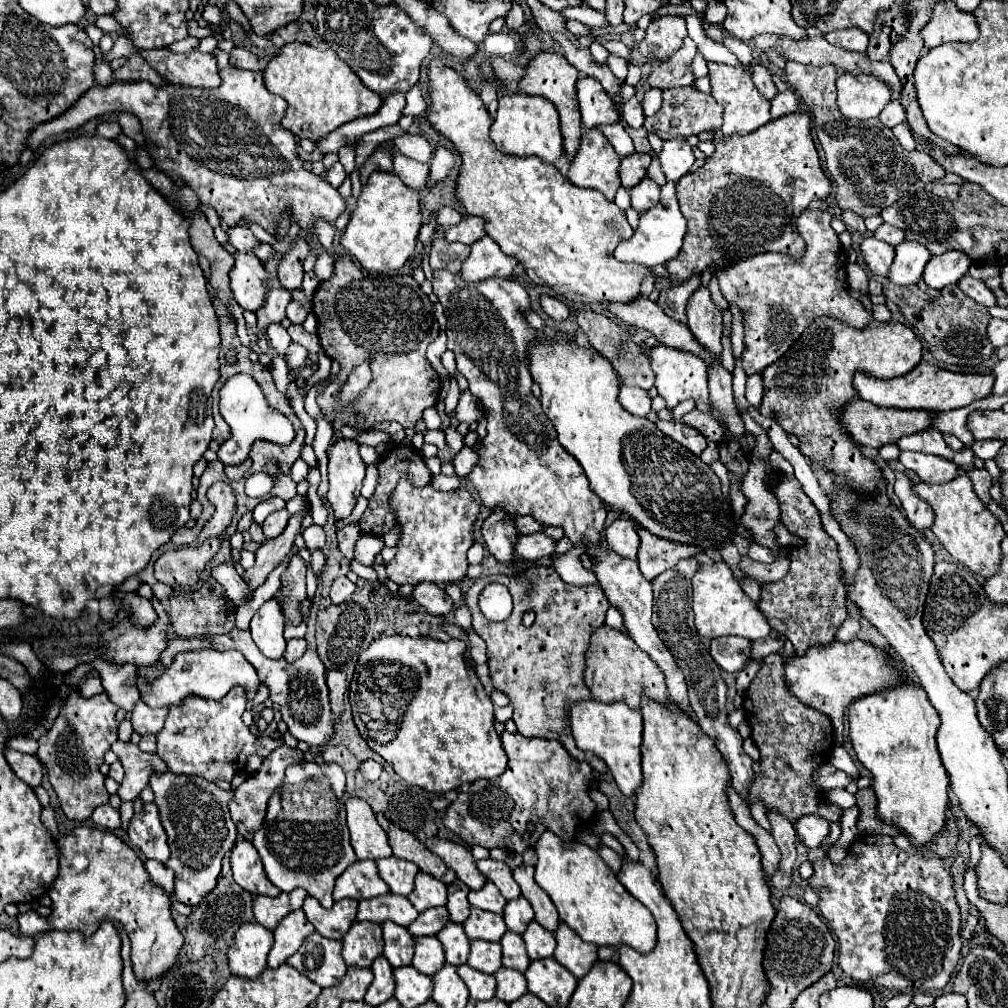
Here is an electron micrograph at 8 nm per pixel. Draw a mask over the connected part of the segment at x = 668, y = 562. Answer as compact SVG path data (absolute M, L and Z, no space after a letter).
M635 522L635 530L641 538L637 562L641 574L647 580L657 578L661 572L673 568L681 558L695 556L697 552L701 552L701 548L695 544L679 544L679 542L659 538L649 530L645 530L643 526L637 526L637 522Z

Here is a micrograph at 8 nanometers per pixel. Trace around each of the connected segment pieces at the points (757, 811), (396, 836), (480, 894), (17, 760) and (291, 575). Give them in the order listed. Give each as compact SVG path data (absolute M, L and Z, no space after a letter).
M760 801L751 806L751 813L756 822L765 830L771 832L771 827L764 810L764 805Z
M377 814L377 822L389 836L389 846L393 848L393 856L415 862L421 872L427 872L441 880L443 884L451 884L457 876L451 868L445 866L445 862L439 856L433 856L425 844L421 844L413 834L407 830L401 830L399 826L393 826L383 814Z
M487 880L481 890L469 892L469 902L475 908L489 910L489 912L495 912L495 914L503 914L503 906L505 906L507 900L501 896L499 888L491 880Z
M5 748L5 758L7 758L7 764L13 768L13 772L17 774L17 778L27 782L31 788L41 784L43 768L37 756L29 756L29 754Z
M295 554L281 576L281 610L289 624L299 626L303 622L299 612L299 602L307 598L305 594L305 562Z

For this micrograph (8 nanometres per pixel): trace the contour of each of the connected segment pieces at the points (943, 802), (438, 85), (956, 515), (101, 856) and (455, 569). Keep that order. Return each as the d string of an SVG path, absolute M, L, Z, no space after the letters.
M915 680L901 690L885 690L883 694L871 694L869 698L859 698L849 706L849 738L859 762L873 776L873 792L877 796L877 818L889 826L899 828L911 844L919 850L927 850L927 844L945 828L947 808L949 808L949 774L941 762L935 734L939 730L939 714L929 706L925 692Z
M439 58L431 60L429 64L429 96L431 96L431 106L427 110L427 122L439 134L449 138L461 156L461 170L455 180L455 198L459 200L459 204L465 208L469 216L481 216L485 220L487 236L491 236L505 254L517 258L525 266L527 276L537 286L559 288L559 294L579 304L591 304L591 302L607 304L609 302L607 310L611 314L615 314L629 326L649 330L661 344L691 352L709 364L715 360L703 346L699 346L699 342L695 342L689 326L669 318L655 302L651 302L645 296L639 296L641 280L647 274L645 266L629 266L613 258L615 246L621 240L629 238L629 234L633 234L633 228L627 224L625 214L613 202L601 196L599 190L573 186L553 164L547 164L535 156L513 158L513 156L505 156L497 152L493 146L493 140L489 138L489 128L493 120L483 100L473 88L469 88L469 84L465 82L461 74L445 66Z
M959 474L957 478L953 478L947 484L925 484L919 482L911 488L921 500L925 500L933 512L935 512L935 522L931 526L933 534L937 536L937 540L943 544L943 548L963 566L967 566L971 572L983 576L983 578L991 578L993 574L997 574L999 566L1001 566L1001 540L1005 536L999 520L989 512L989 508L985 508L981 504L981 500L977 498L977 494L971 488L971 480L967 474Z
M81 826L75 828L65 838L57 840L59 846L59 876L55 878L53 886L49 888L51 898L51 914L47 917L35 918L35 912L29 911L18 914L19 934L35 938L37 934L49 932L49 930L79 930L85 936L91 936L103 920L115 920L123 926L131 940L131 962L133 972L139 982L149 982L161 976L165 970L169 970L183 946L181 932L177 930L173 918L171 918L171 900L169 896L151 882L149 874L143 868L143 862L137 858L137 854L113 832Z
M407 478L397 484L391 506L397 512L397 522L403 526L397 556L385 566L387 578L395 584L435 582L439 586L459 584L467 574L467 550L473 546L473 524L479 514L479 504L467 490L437 492L431 486L415 488Z

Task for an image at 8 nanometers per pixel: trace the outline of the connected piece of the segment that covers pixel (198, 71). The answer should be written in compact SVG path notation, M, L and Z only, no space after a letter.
M145 50L141 56L171 84L217 88L221 84L217 60L213 54L197 50L173 54L169 50Z

